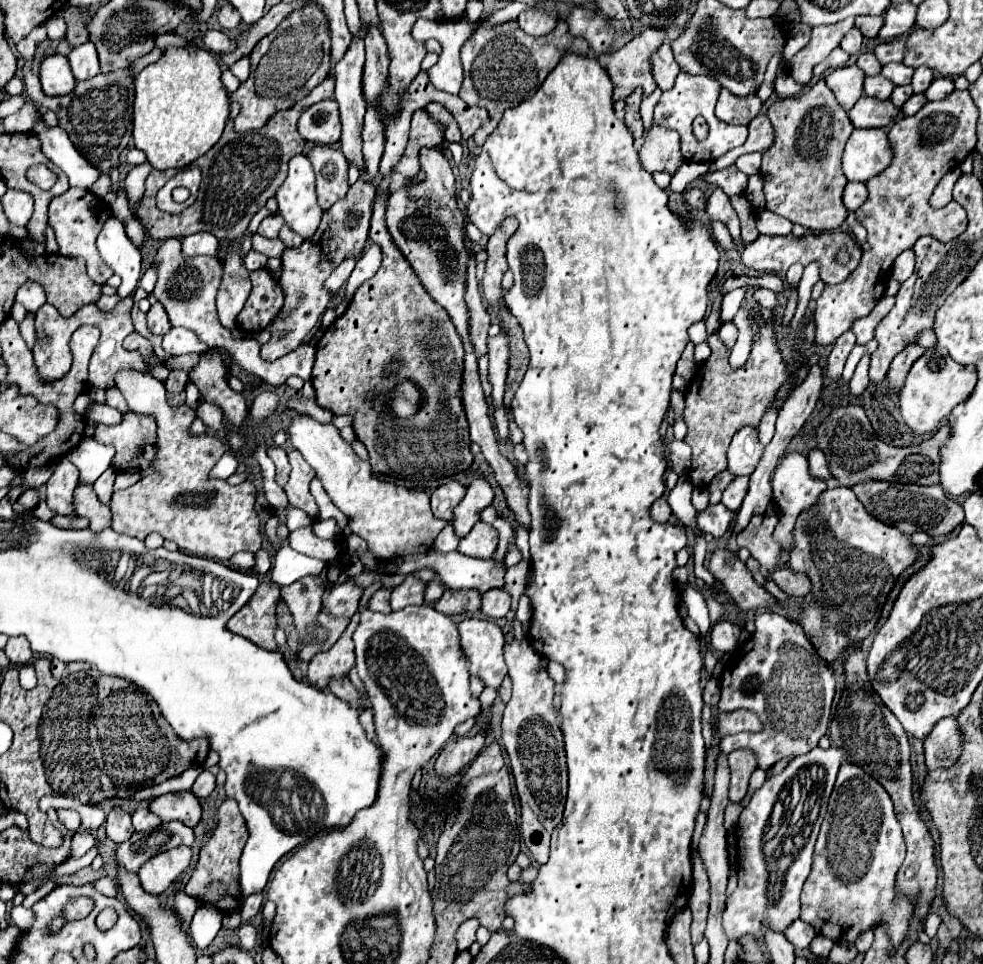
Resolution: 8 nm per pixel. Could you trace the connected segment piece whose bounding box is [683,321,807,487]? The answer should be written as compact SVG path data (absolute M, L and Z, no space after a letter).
M771 321L759 327L749 359L741 369L729 367L727 361L729 349L719 341L717 333L709 335L707 343L711 347L711 357L697 367L689 385L691 389L687 389L685 393L687 435L683 441L693 449L689 481L695 487L707 487L709 481L727 467L727 449L731 437L745 425L753 427L759 425L767 405L773 401L775 393L791 377L791 373L797 377L797 383L801 383L807 375L807 367L801 367L797 371L787 369L775 345L775 333Z

